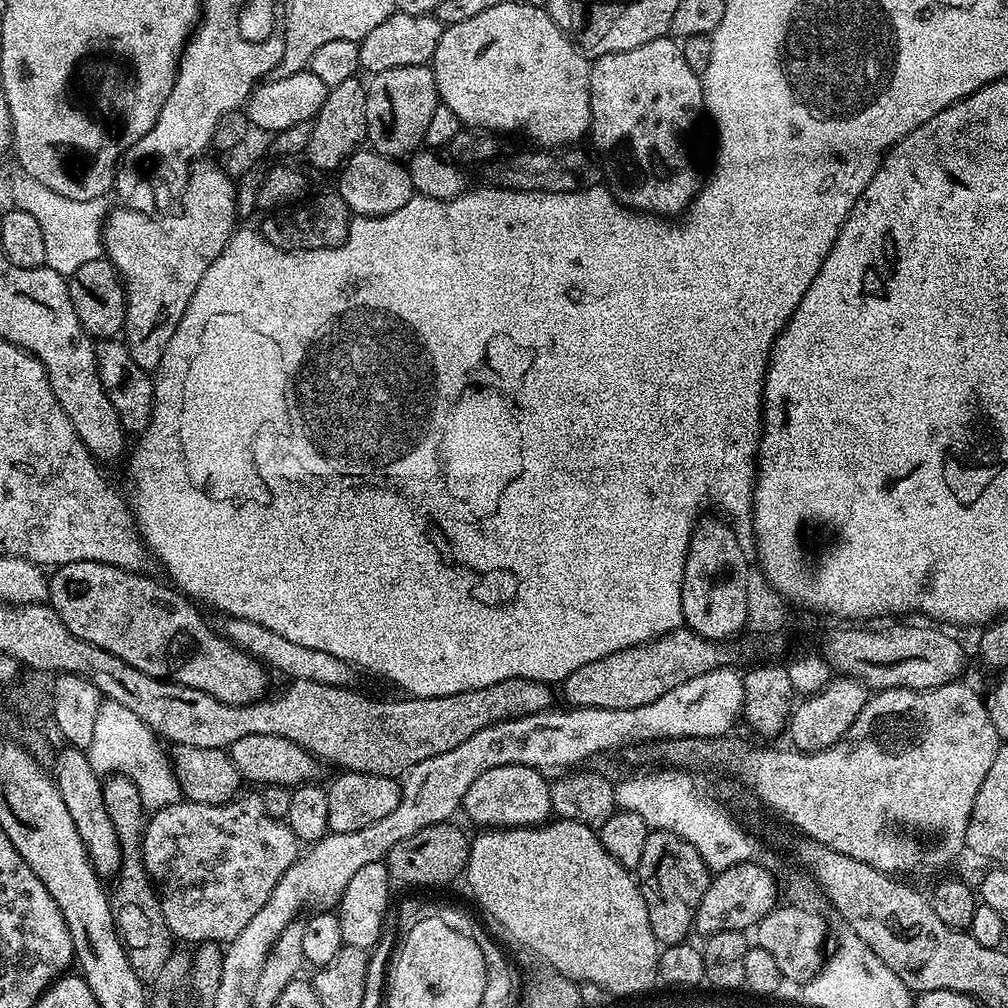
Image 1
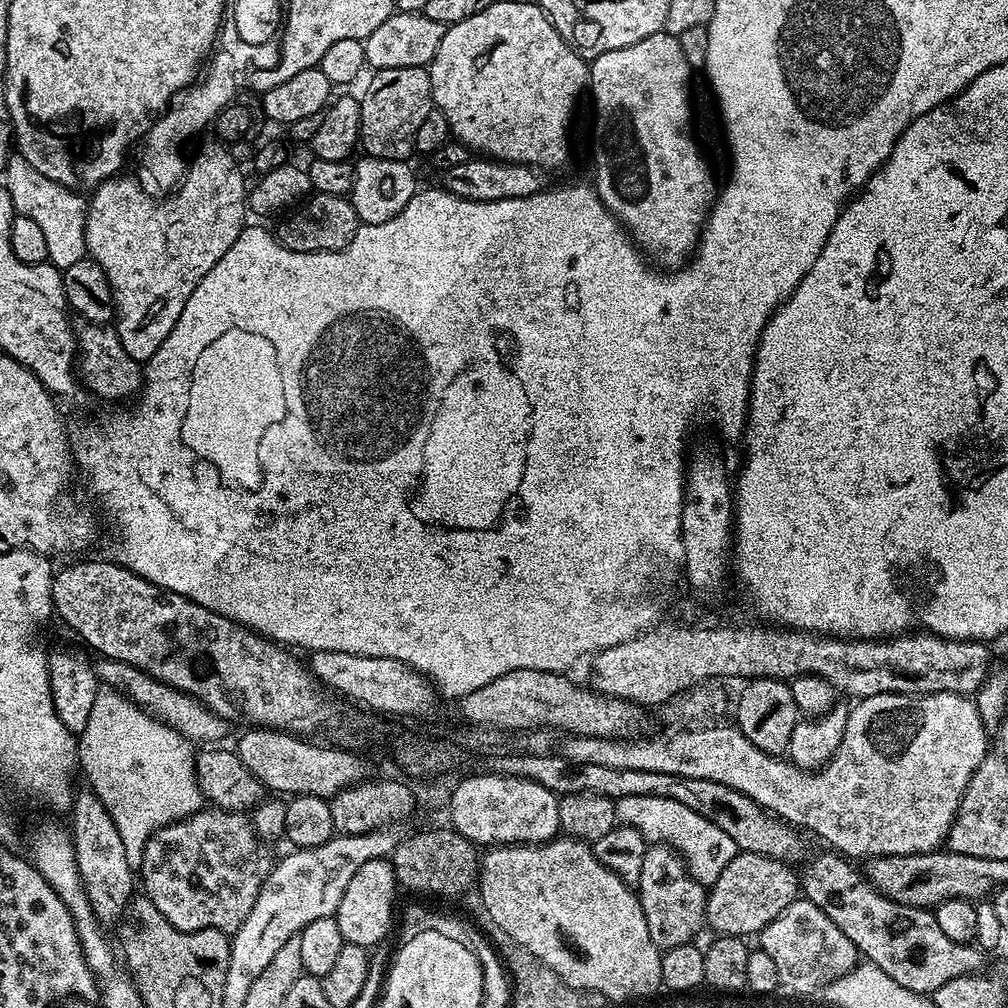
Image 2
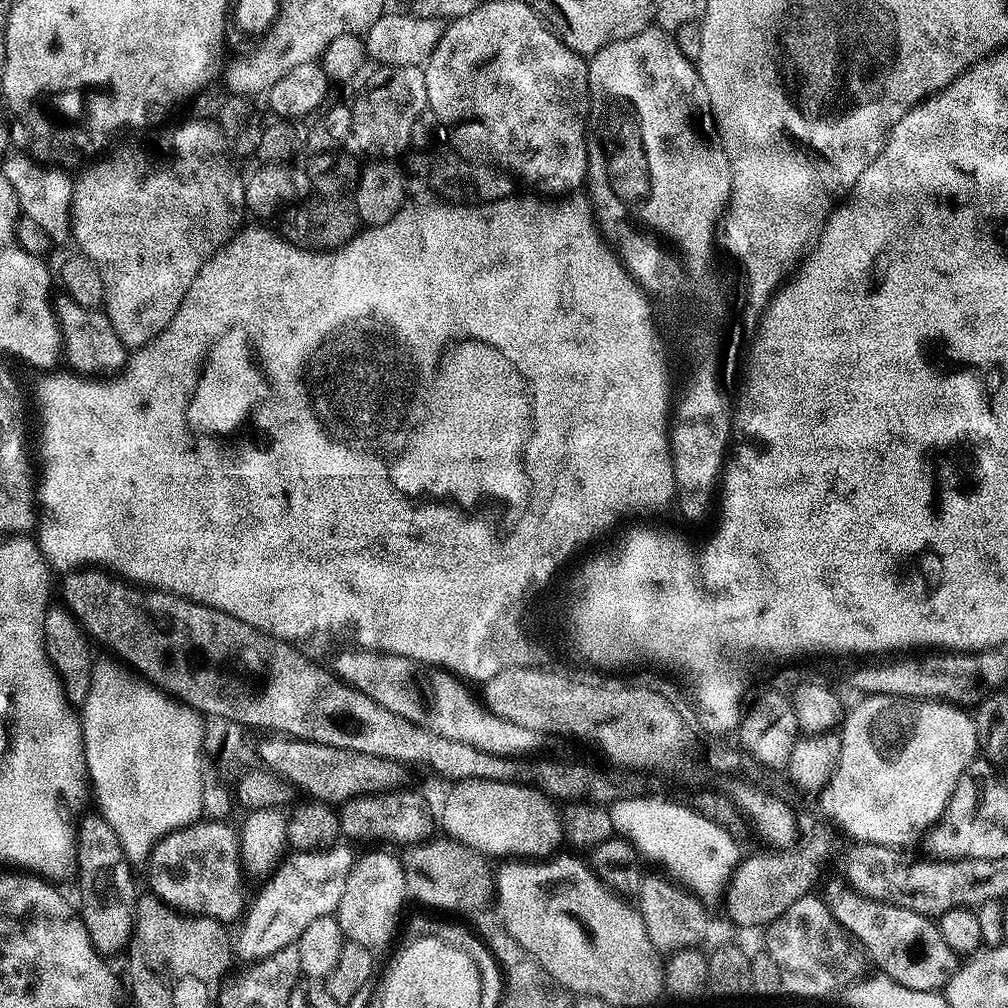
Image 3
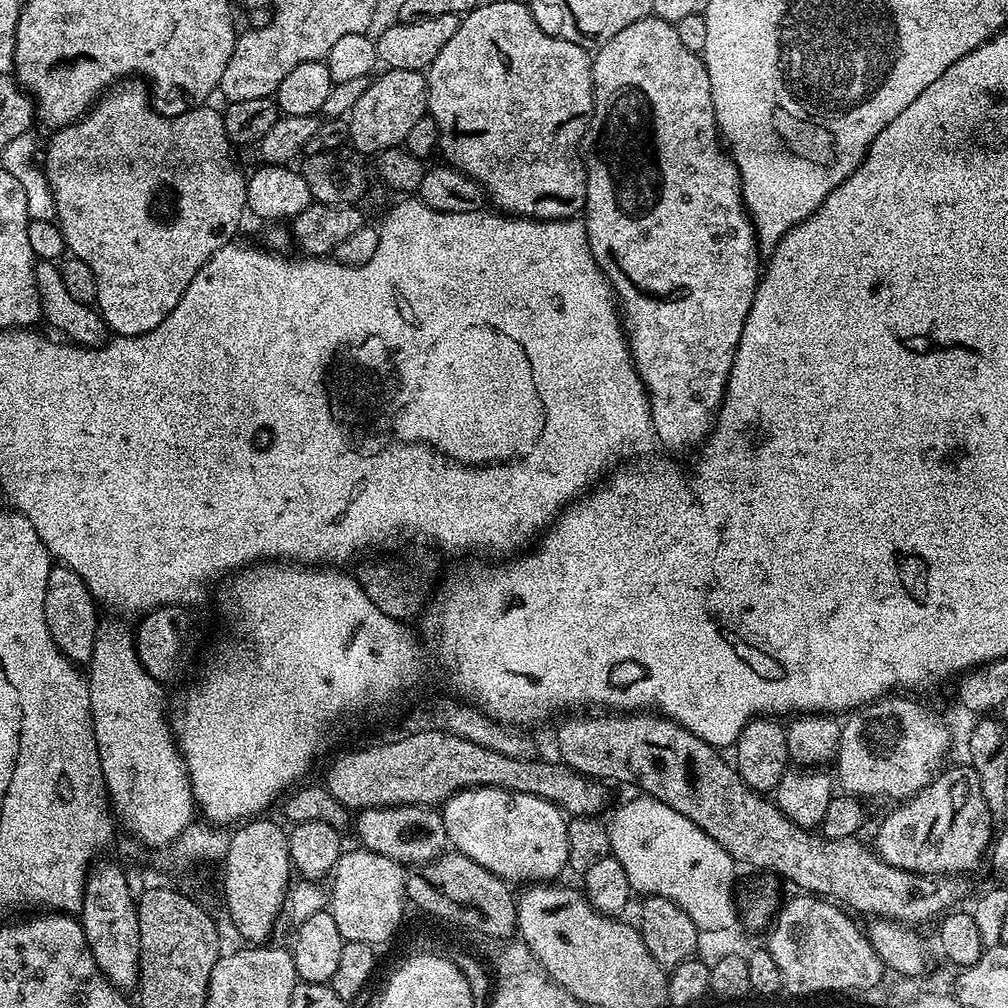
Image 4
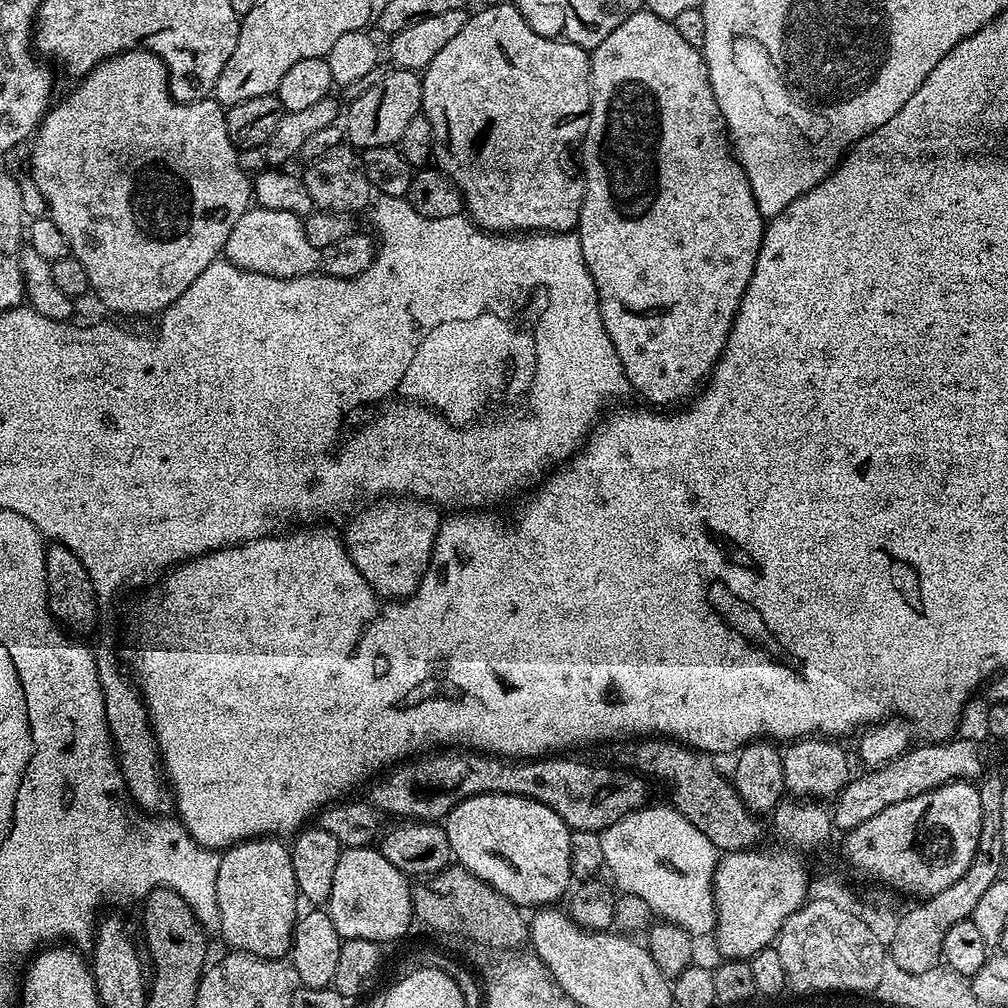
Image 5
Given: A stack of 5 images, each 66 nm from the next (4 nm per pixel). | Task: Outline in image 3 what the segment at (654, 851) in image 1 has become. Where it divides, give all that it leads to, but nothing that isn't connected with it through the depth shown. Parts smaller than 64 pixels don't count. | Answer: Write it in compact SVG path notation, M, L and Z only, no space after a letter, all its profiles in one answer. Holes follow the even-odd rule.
M645 875L640 881L638 911L646 926L646 934L650 934L650 942L661 954L671 954L687 948L700 948L703 945L704 935L708 932L708 916L704 913L703 901L671 879L663 879Z

